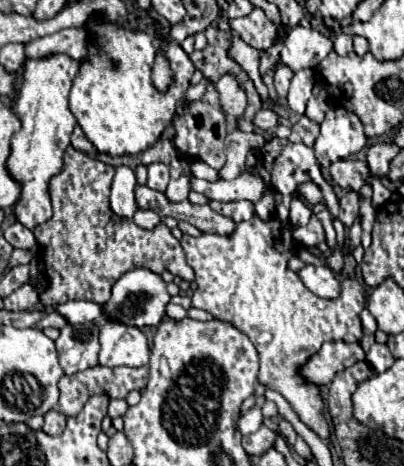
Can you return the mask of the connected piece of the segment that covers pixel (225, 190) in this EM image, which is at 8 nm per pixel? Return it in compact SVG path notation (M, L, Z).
M242 172L234 180L218 180L218 182L206 182L196 176L190 178L192 190L204 194L210 200L222 200L222 202L234 202L234 200L250 200L256 204L266 192L274 192L272 184L266 184L260 174Z

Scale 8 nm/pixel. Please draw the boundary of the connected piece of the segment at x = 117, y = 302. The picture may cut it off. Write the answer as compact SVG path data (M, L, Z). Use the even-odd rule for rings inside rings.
M134 268L116 280L116 284L112 286L112 296L106 304L102 304L102 310L114 322L144 328L144 326L158 326L164 320L168 302L170 294L166 290L166 282L162 280L162 276L148 268Z

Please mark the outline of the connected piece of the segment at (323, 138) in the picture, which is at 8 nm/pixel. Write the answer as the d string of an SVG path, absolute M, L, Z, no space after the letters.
M330 108L320 124L320 136L314 152L324 170L338 158L350 158L366 146L366 134L360 118L346 108Z

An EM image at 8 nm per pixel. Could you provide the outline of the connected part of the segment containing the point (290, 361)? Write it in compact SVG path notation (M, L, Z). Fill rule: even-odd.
M254 216L248 222L240 222L232 236L202 234L192 238L184 234L180 244L198 284L192 306L242 330L260 354L258 382L280 392L298 418L314 430L320 440L328 440L330 430L324 418L320 388L306 380L300 368L326 340L358 342L362 338L360 312L365 308L365 289L358 280L346 278L341 282L341 295L334 300L312 294L300 282L298 274L288 270L292 252L284 244L276 244L282 242L282 234L276 230L278 226L280 222L276 218L262 222Z

